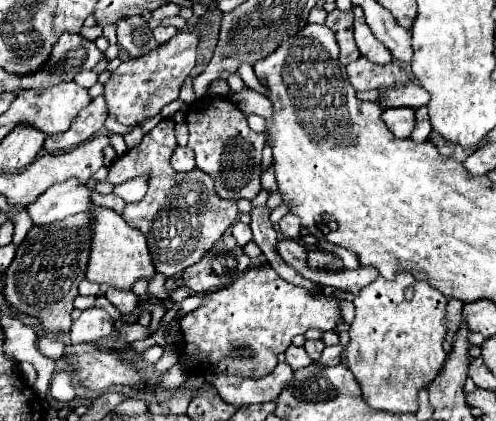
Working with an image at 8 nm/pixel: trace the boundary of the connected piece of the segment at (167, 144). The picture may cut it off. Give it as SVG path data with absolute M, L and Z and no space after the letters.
M162 120L142 138L136 148L128 150L124 156L116 158L114 164L110 164L110 172L106 178L112 184L120 184L140 174L150 174L150 184L144 200L136 204L126 204L122 216L130 226L138 228L148 238L152 264L156 272L168 278L196 264L238 218L236 202L216 196L214 180L208 174L200 172L198 168L188 174L178 174L172 170L170 154L176 146L178 144L174 138L174 122Z

